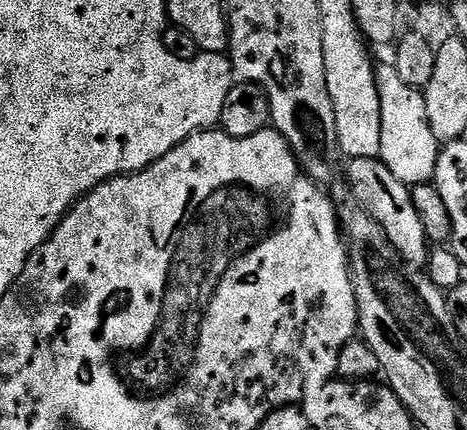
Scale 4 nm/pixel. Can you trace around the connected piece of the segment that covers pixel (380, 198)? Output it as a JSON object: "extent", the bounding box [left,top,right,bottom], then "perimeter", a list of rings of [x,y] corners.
{"extent":[345,157,429,266],"perimeter":[[[373,157],[352,159],[345,168],[345,183],[350,188],[353,199],[383,228],[383,233],[398,250],[403,263],[412,266],[426,265],[429,259],[429,241],[421,216],[413,206],[411,188],[401,183],[382,160]]]}

